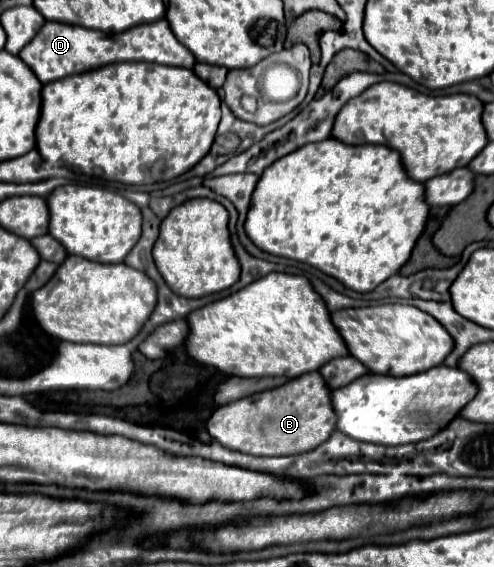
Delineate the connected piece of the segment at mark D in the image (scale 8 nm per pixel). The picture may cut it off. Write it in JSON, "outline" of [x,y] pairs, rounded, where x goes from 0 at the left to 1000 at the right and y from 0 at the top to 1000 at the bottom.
{"outline":[[[336,34],[300,41],[300,44],[275,44],[235,62],[170,51],[158,44],[93,37],[85,51],[73,58],[73,65],[36,93],[36,101],[69,125],[69,132],[89,150],[150,129],[170,129],[170,125],[182,125],[219,111],[243,111],[243,108],[300,108],[300,111],[356,115],[356,118],[381,118],[381,122],[389,122],[389,115],[397,111],[393,97],[352,65]]]}

